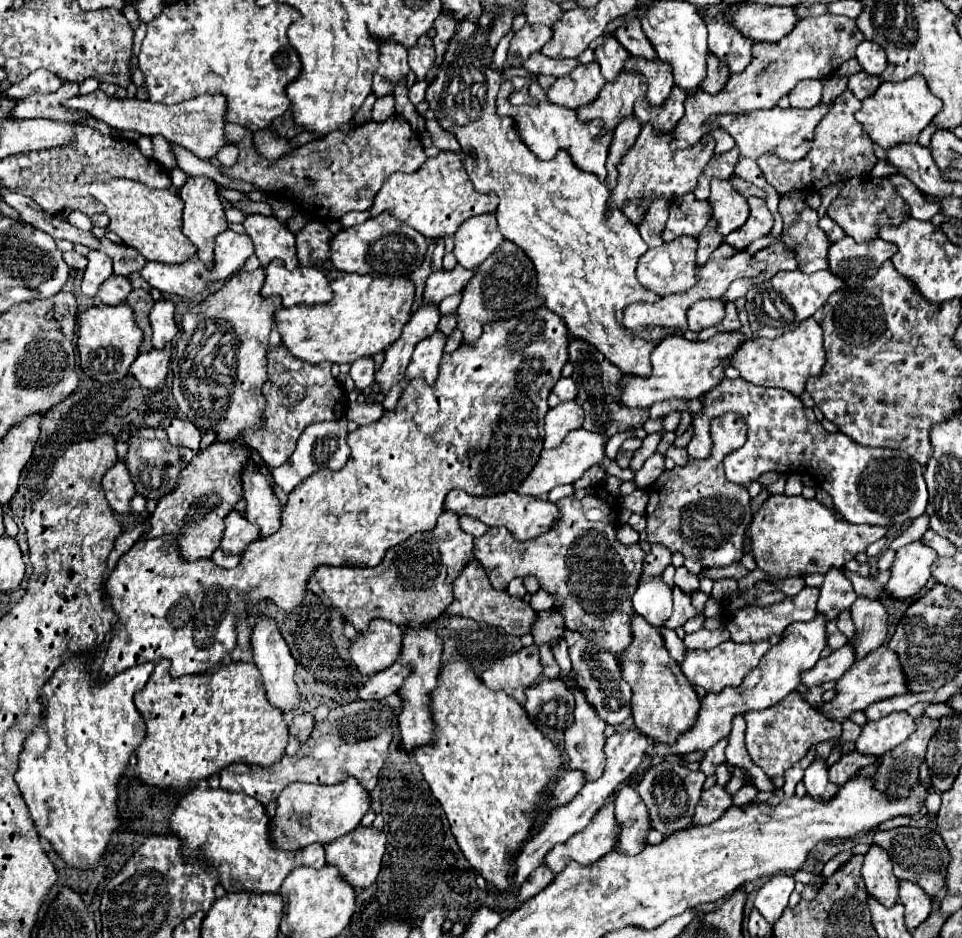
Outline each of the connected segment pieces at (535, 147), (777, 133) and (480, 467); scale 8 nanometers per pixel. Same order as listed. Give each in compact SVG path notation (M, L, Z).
M507 67L503 69L503 77L505 81L501 83L501 91L499 91L499 97L497 97L497 111L503 113L503 115L509 115L517 121L517 127L519 127L519 135L521 139L527 143L527 147L539 157L539 159L553 159L557 149L565 149L569 151L573 163L583 169L583 171L589 171L589 173L595 173L601 181L605 179L605 159L607 159L607 153L609 153L609 141L611 141L611 133L601 137L601 121L591 121L591 123L583 123L577 119L575 111L573 109L567 109L567 107L561 107L561 105L553 105L551 101L547 101L547 95L545 91L537 85L537 81L531 83L529 87L529 93L539 101L537 107L513 107L509 105L507 97L509 93L513 91L509 79L513 75L521 75L521 77L531 77L523 67Z
M819 103L817 107L811 107L811 109L773 107L773 109L753 111L753 113L743 113L743 115L711 117L711 121L707 121L707 123L713 127L725 129L735 139L735 143L741 151L739 157L743 157L743 159L747 157L747 159L757 161L761 155L773 153L773 155L779 155L781 161L797 161L811 149L813 129L825 117L827 111L829 111L829 105L823 105L823 103Z
M539 307L533 313L523 313L521 317L513 317L513 321L497 321L497 325L485 325L485 333L473 343L473 345L461 345L455 353L451 353L449 357L443 357L441 365L439 365L439 377L435 379L433 385L425 385L423 381L409 381L403 389L403 395L397 403L397 407L393 411L385 411L383 417L375 423L363 425L359 429L355 429L353 433L349 433L347 443L351 447L351 455L349 461L345 463L343 469L339 471L317 471L311 477L307 477L301 485L297 485L291 493L289 493L289 501L283 507L281 513L281 529L269 537L261 537L257 541L253 541L247 551L241 555L241 561L237 567L233 569L223 569L217 567L211 559L201 559L195 563L185 563L179 559L177 553L177 545L171 537L157 537L157 539L143 539L137 541L117 563L117 567L113 569L113 573L109 575L109 579L105 581L105 603L111 605L111 609L117 615L117 621L111 627L111 639L107 643L105 649L105 657L101 663L101 679L107 681L111 677L115 677L117 673L135 667L137 663L159 663L163 659L171 661L169 673L171 677L181 677L181 675L199 675L199 673L207 673L213 667L219 667L223 663L223 659L237 647L237 629L235 623L241 617L249 617L251 609L257 607L259 601L271 601L273 605L281 607L285 613L293 613L299 607L303 607L303 599L307 595L307 583L313 577L315 569L319 565L333 565L333 567L341 567L341 565L357 565L357 567L377 567L381 563L381 559L385 557L387 549L403 543L407 537L411 537L413 533L423 533L433 529L437 517L443 511L443 501L447 497L449 491L453 489L461 489L465 493L471 495L499 495L499 493L507 493L507 491L517 491L517 487L521 485L521 481L525 481L525 477L531 473L531 469L535 467L535 463L539 461L541 449L543 449L543 419L547 413L547 395L553 389L553 385L559 381L561 377L561 369L567 363L567 343L569 343L569 331L565 327L565 321L561 321L561 317L557 317L553 311Z

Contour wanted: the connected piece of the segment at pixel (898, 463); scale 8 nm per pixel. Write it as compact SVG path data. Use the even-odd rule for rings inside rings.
M737 377L723 379L717 387L703 395L703 415L693 417L693 439L687 451L695 459L711 455L711 435L705 431L705 421L721 415L719 411L733 411L743 417L747 425L747 441L741 449L731 451L725 459L725 475L737 485L749 485L763 473L801 473L807 471L817 485L833 497L837 511L849 523L867 525L903 525L925 513L927 487L923 467L903 451L873 449L855 443L845 433L829 433L805 407L799 397L785 389L755 387L753 383Z

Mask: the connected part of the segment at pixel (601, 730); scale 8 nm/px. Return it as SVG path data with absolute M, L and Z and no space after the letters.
M571 671L569 675L561 675L559 679L565 683L565 687L569 689L569 693L575 697L575 723L565 731L565 753L569 757L567 767L569 769L581 769L581 771L587 773L589 781L595 781L597 777L601 777L601 773L605 769L607 755L605 755L603 747L605 747L605 739L607 739L605 737L607 723L599 717L599 713L595 711L595 707L589 703L589 699L583 693L583 689L577 687L577 673L575 671Z

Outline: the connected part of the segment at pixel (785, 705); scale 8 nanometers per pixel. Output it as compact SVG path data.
M799 691L789 693L777 705L767 707L763 711L747 711L743 717L747 721L745 729L747 751L753 763L759 765L769 777L783 775L785 769L789 769L793 763L805 757L811 745L841 735L841 723L825 717L817 707L809 705Z

